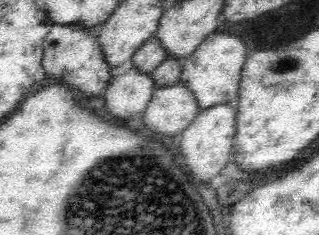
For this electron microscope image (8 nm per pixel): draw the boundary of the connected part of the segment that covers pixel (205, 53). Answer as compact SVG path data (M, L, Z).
M215 31L184 59L180 82L193 92L200 109L229 103L238 95L241 69L248 55L245 43L238 36Z

